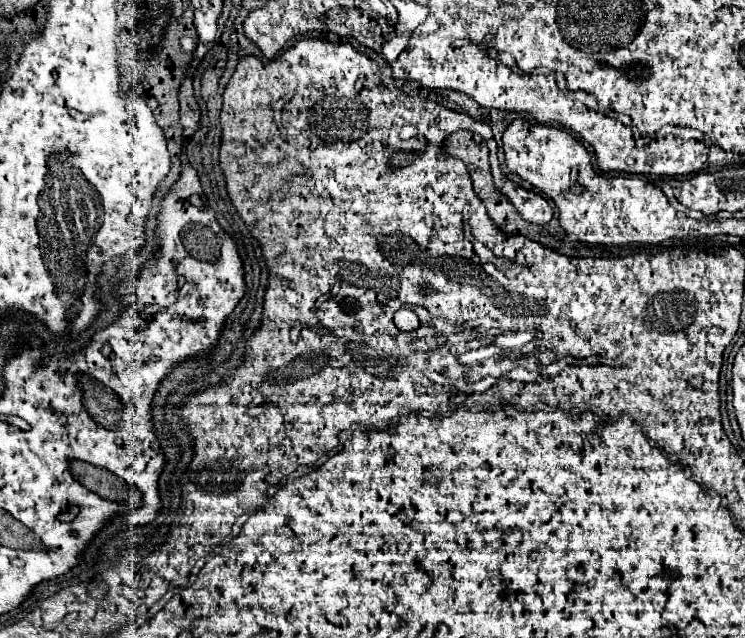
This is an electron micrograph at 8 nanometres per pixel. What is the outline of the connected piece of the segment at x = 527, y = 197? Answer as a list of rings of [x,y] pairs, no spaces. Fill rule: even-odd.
[[[492,174],[498,189],[511,201],[514,208],[524,220],[532,224],[548,224],[553,218],[553,208],[548,200],[539,193],[518,186],[510,180],[504,182],[503,174]]]

